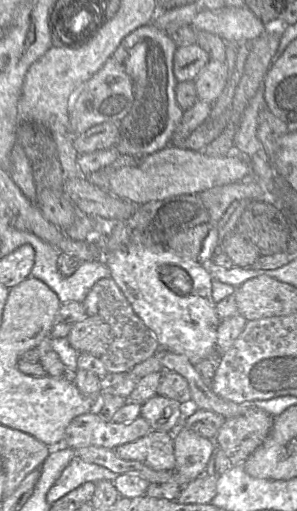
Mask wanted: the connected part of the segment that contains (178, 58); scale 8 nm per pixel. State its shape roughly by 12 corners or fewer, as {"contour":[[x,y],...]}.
{"contour":[[197,43],[178,47],[178,82],[195,81],[210,59]]}

